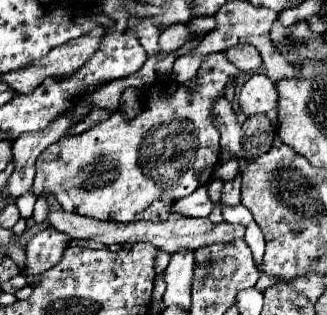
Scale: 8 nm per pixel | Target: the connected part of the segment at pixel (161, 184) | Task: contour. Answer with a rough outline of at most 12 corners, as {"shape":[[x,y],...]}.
{"shape":[[239,69],[195,89],[157,81],[37,157],[33,193],[99,221],[167,219],[213,177],[211,103]]}

